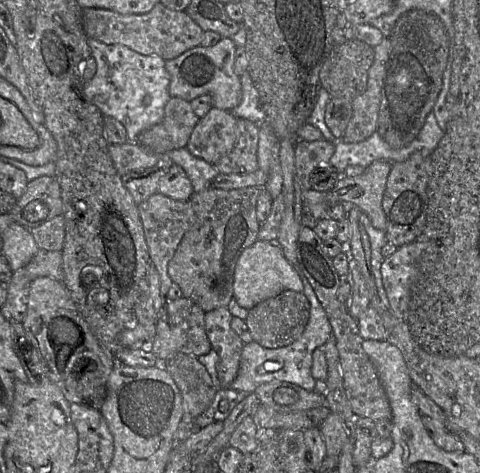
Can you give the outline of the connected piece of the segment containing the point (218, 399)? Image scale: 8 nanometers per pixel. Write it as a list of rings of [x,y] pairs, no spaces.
[[[219,387],[210,407],[195,419],[196,424],[201,429],[215,421],[224,422],[232,409],[240,403],[248,394],[231,387]]]

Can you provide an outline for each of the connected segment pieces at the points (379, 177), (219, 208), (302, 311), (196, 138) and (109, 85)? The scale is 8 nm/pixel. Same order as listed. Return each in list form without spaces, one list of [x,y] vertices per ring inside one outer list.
[[[378,160],[367,167],[361,175],[342,175],[336,185],[326,192],[327,203],[354,205],[368,216],[376,229],[385,232],[386,217],[382,201],[392,164]]]
[[[254,186],[232,190],[209,187],[200,192],[194,192],[190,198],[195,221],[184,235],[169,262],[168,273],[172,281],[180,286],[183,296],[193,300],[205,312],[219,307],[227,307],[234,297],[236,263],[241,253],[258,240],[258,233],[262,225],[256,215],[260,189],[261,187]]]
[[[286,290],[248,311],[245,319],[254,341],[266,348],[285,347],[298,340],[310,319],[310,302],[303,292]]]
[[[213,106],[199,118],[186,148],[195,157],[216,164],[232,150],[236,138],[237,118],[230,111]]]
[[[90,37],[88,45],[91,56],[96,60],[97,70],[91,80],[84,82],[83,95],[99,108],[104,117],[121,122],[128,141],[136,142],[141,132],[161,122],[165,105],[171,97],[165,60],[138,53],[122,44],[106,44]]]

